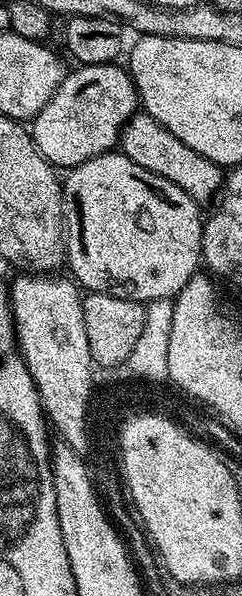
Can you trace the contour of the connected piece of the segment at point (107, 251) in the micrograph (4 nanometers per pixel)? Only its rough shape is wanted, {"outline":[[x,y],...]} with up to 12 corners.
{"outline":[[121,153],[69,168],[64,259],[151,303],[199,274],[204,215]]}

